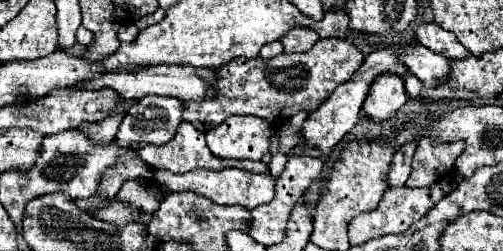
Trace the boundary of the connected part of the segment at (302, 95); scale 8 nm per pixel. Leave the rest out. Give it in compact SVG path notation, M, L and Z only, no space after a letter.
M328 38L328 40L318 40L310 52L304 54L286 54L282 52L280 56L274 56L270 60L264 58L236 58L222 68L216 70L216 84L214 96L208 96L200 102L182 102L184 112L182 118L190 124L194 124L198 130L206 132L218 124L222 124L228 116L232 115L252 115L266 120L278 120L278 118L292 118L300 110L304 112L314 112L342 82L350 80L352 74L362 66L364 54L360 48L356 48L352 42L342 42L338 38Z

